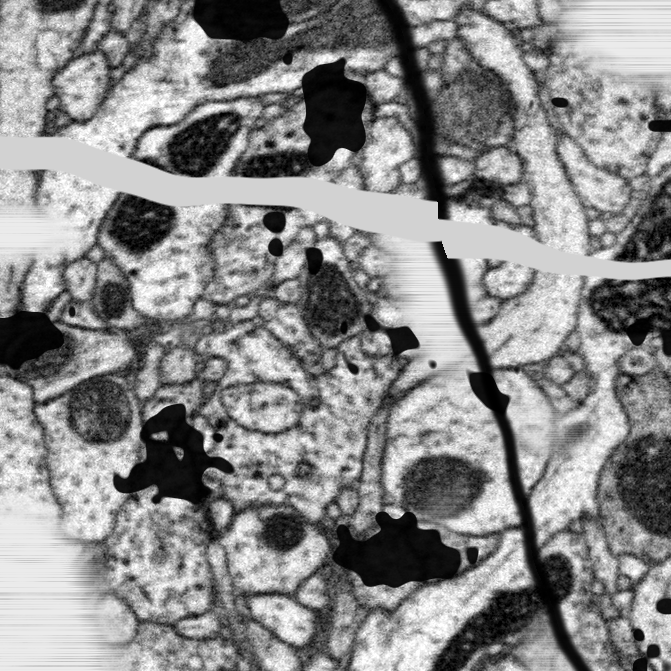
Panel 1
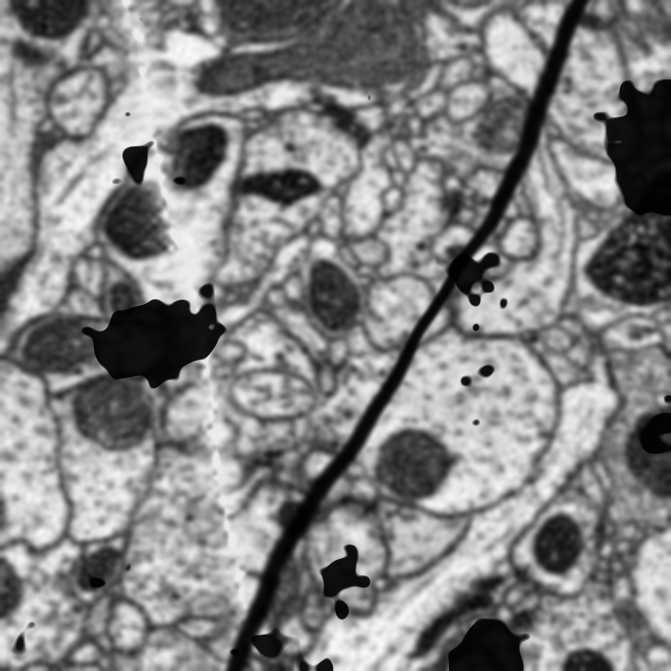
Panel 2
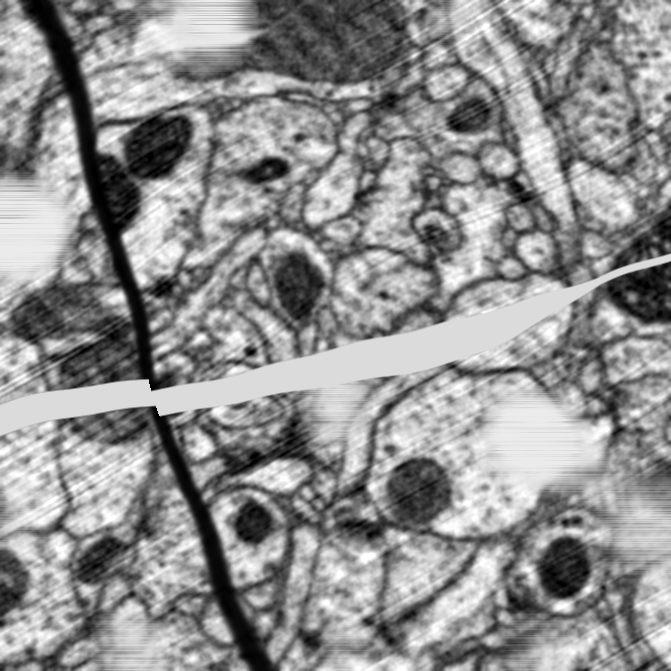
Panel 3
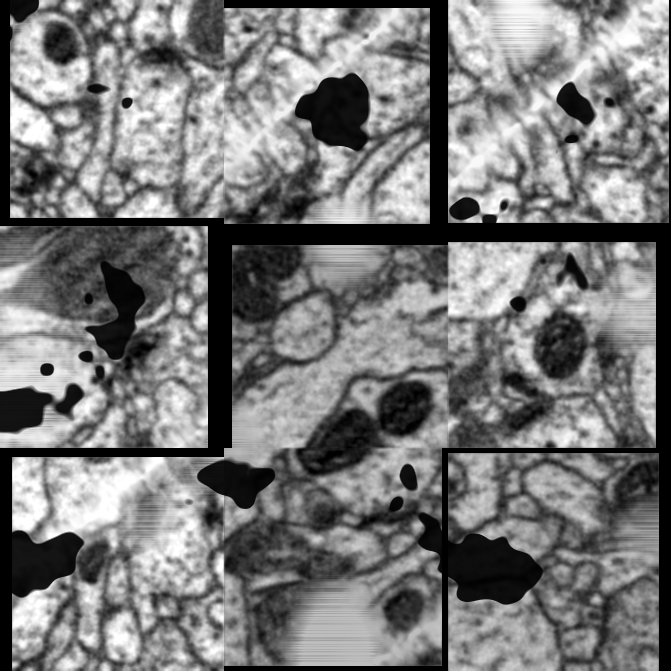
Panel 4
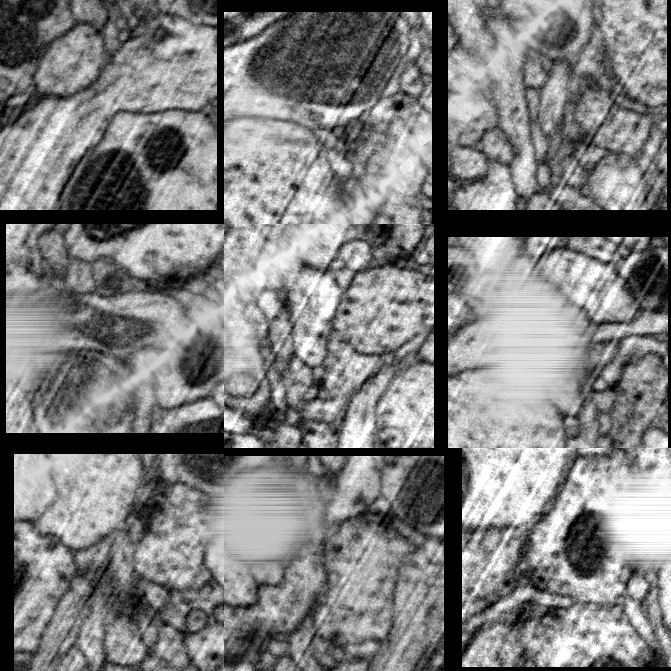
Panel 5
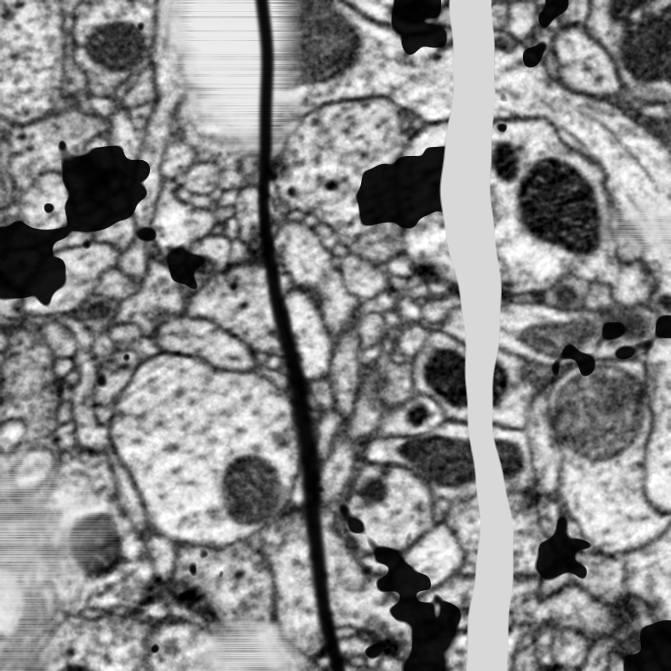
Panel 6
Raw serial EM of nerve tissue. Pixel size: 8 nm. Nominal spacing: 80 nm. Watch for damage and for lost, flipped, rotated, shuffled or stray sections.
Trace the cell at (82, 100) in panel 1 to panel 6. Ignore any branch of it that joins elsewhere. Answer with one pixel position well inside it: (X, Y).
(583, 67)

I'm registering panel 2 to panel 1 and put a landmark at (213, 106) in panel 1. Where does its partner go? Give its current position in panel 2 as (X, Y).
(205, 119)

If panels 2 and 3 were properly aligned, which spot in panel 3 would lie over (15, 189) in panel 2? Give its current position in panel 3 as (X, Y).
(22, 151)

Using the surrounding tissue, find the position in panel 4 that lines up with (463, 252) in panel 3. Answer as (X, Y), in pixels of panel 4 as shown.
(468, 496)

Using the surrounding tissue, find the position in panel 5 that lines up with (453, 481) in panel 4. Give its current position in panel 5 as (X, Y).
(462, 265)

